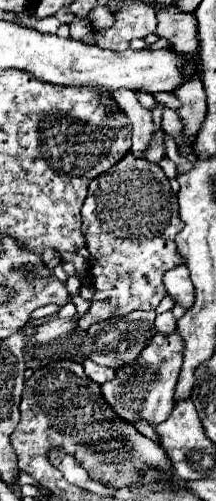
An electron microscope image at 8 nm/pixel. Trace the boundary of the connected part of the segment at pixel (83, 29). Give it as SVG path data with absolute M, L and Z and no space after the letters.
M74 21L74 23L70 23L70 37L82 41L82 39L90 33L90 29L92 29L92 27L90 27L88 23L84 23L84 21Z

